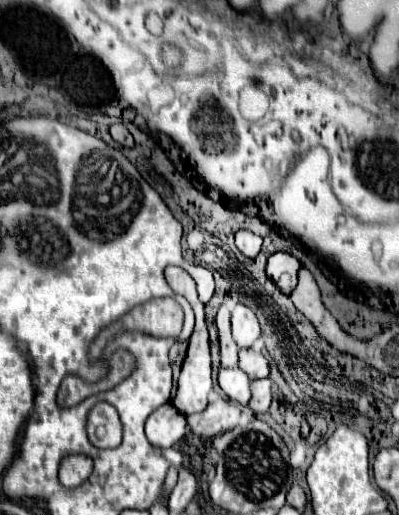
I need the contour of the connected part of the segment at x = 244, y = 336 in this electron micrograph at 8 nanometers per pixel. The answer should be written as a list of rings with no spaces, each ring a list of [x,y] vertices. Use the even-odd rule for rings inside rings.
[[[236,305],[232,311],[232,337],[238,347],[252,347],[260,337],[258,319],[246,305]]]

